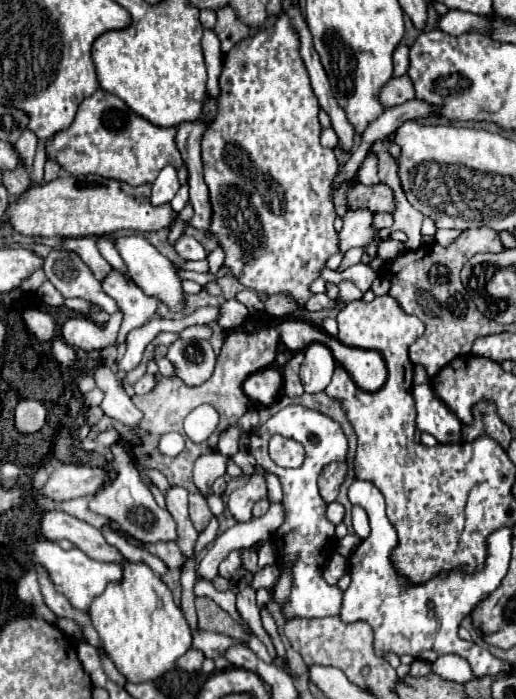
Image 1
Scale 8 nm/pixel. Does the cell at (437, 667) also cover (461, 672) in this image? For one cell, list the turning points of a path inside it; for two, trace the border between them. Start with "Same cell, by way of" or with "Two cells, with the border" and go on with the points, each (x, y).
Same cell, by way of (449, 667)

